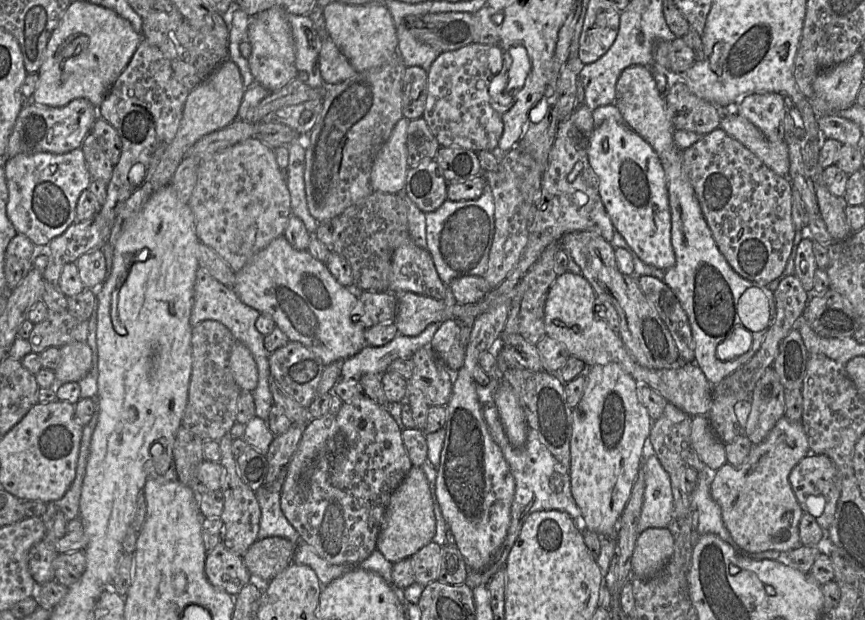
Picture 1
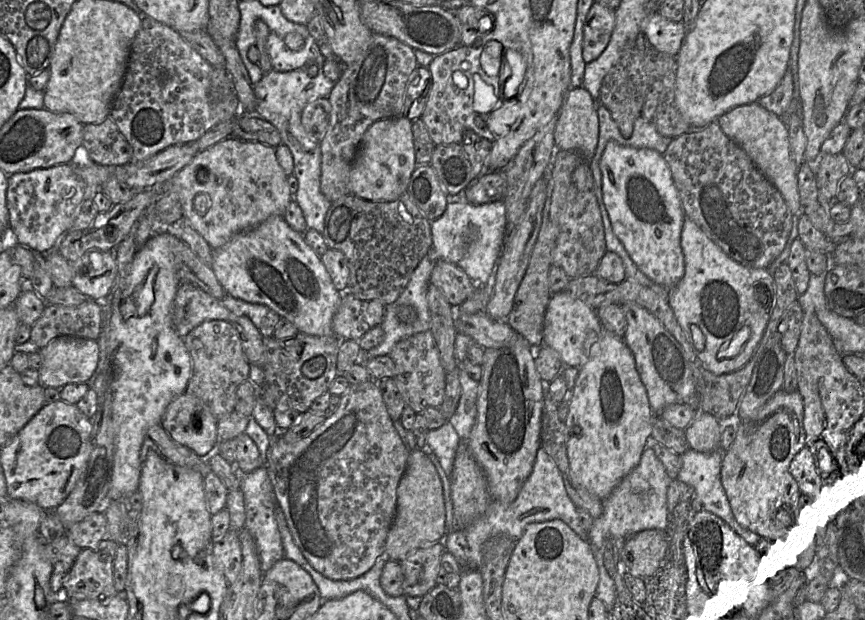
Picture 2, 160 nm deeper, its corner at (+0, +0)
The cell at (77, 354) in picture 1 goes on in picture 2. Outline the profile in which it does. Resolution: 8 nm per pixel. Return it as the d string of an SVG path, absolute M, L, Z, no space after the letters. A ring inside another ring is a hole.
M60 336L39 350L42 365L39 383L44 388L61 389L68 384L82 384L93 376L99 357L95 340Z

